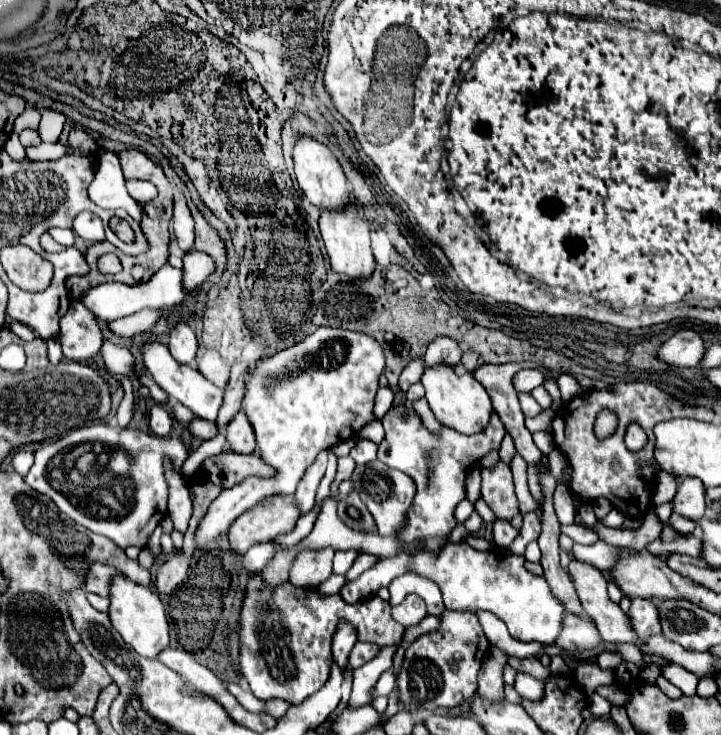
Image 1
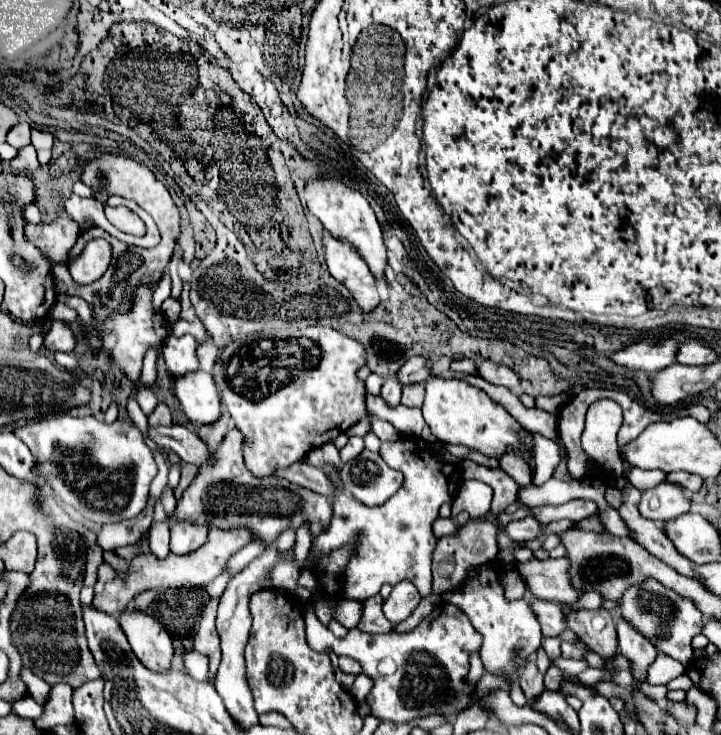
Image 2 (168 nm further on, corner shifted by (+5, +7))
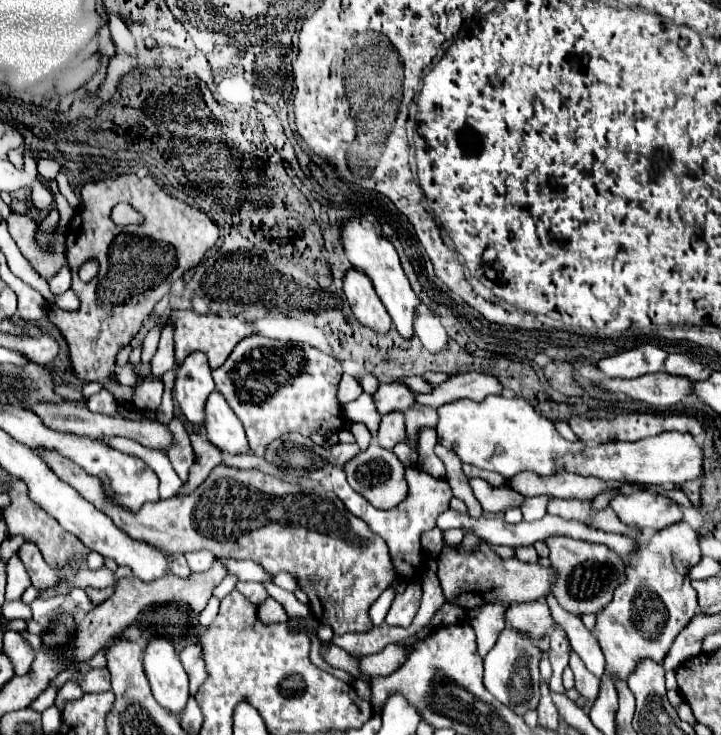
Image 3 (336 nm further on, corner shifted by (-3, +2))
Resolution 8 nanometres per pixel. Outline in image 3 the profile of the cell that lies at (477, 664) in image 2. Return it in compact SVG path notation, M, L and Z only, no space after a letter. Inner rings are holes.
M491 602L489 606L481 606L471 614L469 624L475 628L477 650L481 658L495 644L497 640L497 632L505 626L505 614L509 610L511 604L505 602Z

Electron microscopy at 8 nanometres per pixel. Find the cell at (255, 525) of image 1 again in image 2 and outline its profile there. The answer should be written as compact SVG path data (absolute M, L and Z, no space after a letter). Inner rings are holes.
M211 529L209 531L209 541L189 553L189 555L169 555L165 559L159 559L151 553L143 553L133 557L133 561L129 563L129 569L125 573L115 573L107 563L101 565L99 569L99 581L95 585L95 597L93 597L93 607L97 611L115 615L115 613L123 613L129 603L135 599L135 595L149 591L149 589L169 589L169 587L191 587L191 589L199 589L205 587L207 583L211 583L217 575L223 573L227 559L237 553L241 547L245 547L249 543L249 533L241 533L241 529L233 529L233 531L219 531L219 529Z

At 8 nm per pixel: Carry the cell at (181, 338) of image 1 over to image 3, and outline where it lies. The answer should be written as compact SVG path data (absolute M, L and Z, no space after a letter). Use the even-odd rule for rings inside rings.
M189 354L181 366L175 366L175 388L173 396L185 414L185 418L193 424L203 424L203 408L207 396L213 392L215 382L211 378L211 368L205 362L205 354Z

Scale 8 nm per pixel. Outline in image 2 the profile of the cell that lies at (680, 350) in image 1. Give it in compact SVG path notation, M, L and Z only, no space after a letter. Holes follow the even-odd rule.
M667 339L657 345L651 345L647 341L627 345L625 349L613 353L609 359L615 365L627 367L631 371L639 369L645 373L657 373L657 369L665 369L665 365L671 365L675 355L677 355L677 343L673 339Z

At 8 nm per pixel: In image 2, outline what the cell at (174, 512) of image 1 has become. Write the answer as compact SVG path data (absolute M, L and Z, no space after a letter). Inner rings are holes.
M159 403L153 409L153 413L149 413L147 417L149 417L151 425L171 425L171 413L169 413L169 407L165 403Z

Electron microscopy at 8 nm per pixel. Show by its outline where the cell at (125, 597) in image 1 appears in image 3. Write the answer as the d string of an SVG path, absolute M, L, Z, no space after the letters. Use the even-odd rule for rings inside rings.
M151 638L143 664L155 700L173 714L181 714L189 698L189 678L173 644L165 638Z

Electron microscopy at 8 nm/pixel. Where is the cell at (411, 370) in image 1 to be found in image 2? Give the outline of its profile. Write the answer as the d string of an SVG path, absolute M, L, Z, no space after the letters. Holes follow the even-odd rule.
M397 377L393 379L385 379L383 387L381 387L381 397L385 399L385 403L389 407L397 407L401 401L401 385L397 385Z

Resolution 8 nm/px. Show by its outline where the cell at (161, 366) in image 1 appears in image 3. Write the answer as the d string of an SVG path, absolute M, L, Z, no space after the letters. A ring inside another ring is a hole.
M213 390L205 402L205 434L211 444L229 454L249 452L245 430L221 392Z

